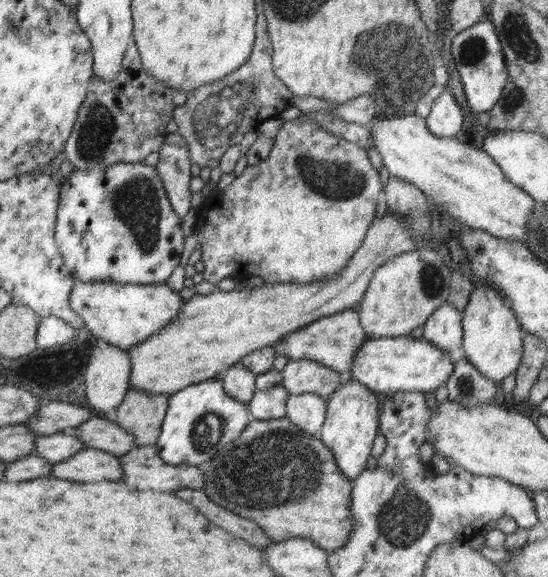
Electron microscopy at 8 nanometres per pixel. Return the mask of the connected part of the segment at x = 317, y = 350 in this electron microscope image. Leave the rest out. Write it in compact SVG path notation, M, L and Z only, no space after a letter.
M350 309L317 319L277 341L277 344L271 347L275 351L275 357L315 360L347 377L352 370L355 354L367 339L369 335L361 328L358 313Z

